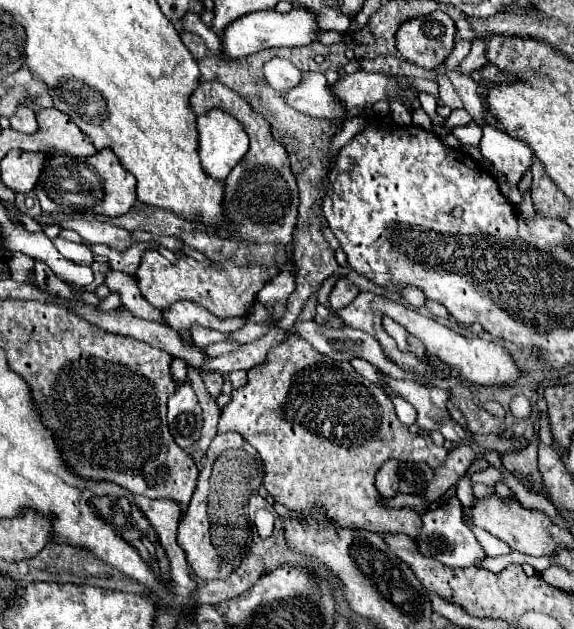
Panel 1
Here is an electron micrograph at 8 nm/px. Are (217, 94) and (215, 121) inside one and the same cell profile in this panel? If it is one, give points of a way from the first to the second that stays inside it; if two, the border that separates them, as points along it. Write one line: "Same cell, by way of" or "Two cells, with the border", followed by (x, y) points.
Two cells, with the border (196, 117), (208, 115), (208, 112), (214, 110), (227, 112), (231, 114), (231, 117), (242, 123), (243, 129), (246, 131), (250, 141)

